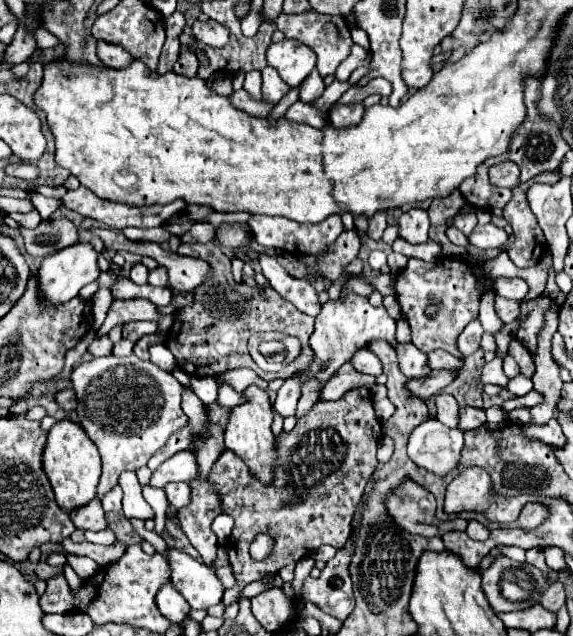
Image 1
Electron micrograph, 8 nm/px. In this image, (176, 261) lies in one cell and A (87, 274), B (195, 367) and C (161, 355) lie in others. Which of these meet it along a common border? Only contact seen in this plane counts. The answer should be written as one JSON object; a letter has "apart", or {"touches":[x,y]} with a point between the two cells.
{"A":"apart","B":{"touches":[201,259]},"C":"apart"}

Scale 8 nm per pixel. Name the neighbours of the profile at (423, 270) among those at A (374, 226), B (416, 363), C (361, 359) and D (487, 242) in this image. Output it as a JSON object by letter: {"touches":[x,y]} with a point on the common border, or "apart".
{"A":"apart","B":{"touches":[417,347]},"C":"apart","D":"apart"}

